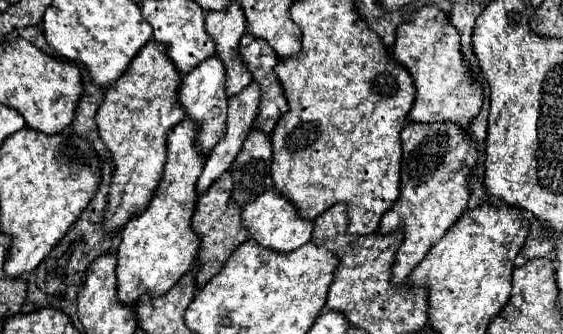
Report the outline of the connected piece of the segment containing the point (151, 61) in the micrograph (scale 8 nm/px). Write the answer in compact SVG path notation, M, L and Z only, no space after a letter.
M149 40L133 58L125 74L111 84L95 116L99 136L115 160L109 204L105 210L105 230L121 230L133 214L149 204L163 172L167 132L185 120L185 108L177 100L181 72L169 60L167 46Z

